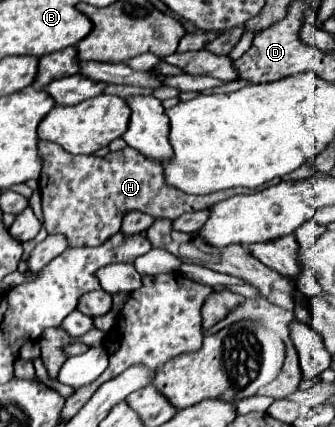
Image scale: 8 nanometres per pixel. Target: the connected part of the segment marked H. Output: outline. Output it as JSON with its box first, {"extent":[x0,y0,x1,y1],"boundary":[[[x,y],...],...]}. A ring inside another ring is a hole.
{"extent":[38,141,238,247],"boundary":[[[40,141],[38,153],[44,157],[40,175],[44,227],[48,233],[66,235],[70,247],[96,247],[104,243],[120,231],[122,217],[130,209],[150,213],[154,219],[178,219],[182,213],[212,207],[238,193],[238,189],[216,191],[206,197],[180,193],[180,189],[166,183],[164,169],[158,163],[142,157],[132,147],[124,147],[100,159],[96,155],[72,155],[56,143]]]}

